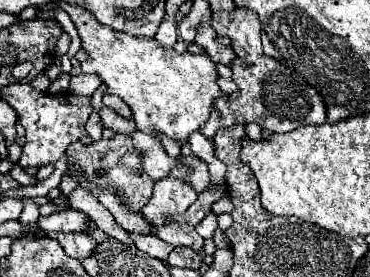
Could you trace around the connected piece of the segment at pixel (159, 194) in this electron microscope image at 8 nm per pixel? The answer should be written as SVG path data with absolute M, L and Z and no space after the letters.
M165 176L155 182L149 204L141 210L143 218L153 224L167 224L167 214L183 214L197 200L197 192L179 178Z

